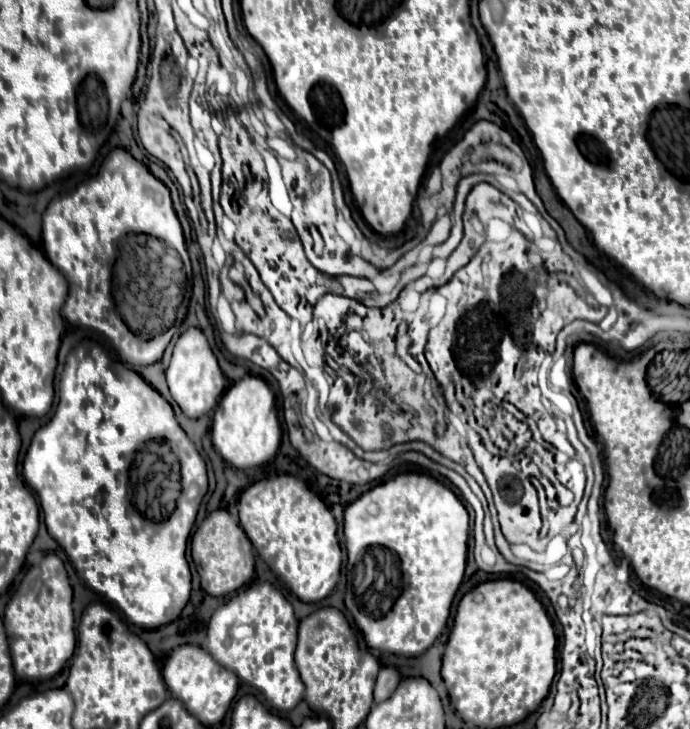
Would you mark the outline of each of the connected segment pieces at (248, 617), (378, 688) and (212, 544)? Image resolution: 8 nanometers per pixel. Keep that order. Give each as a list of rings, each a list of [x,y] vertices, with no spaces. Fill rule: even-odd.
[[[269,581],[253,583],[233,593],[215,609],[207,625],[207,651],[219,665],[233,671],[243,683],[259,689],[273,709],[293,709],[305,693],[305,685],[295,665],[297,617],[285,595]]]
[[[381,667],[377,683],[375,683],[375,691],[373,691],[373,703],[385,701],[397,689],[399,681],[401,681],[401,675],[399,675],[397,669],[393,669],[393,667]]]
[[[215,509],[207,513],[207,517],[199,523],[199,527],[191,535],[191,555],[197,565],[197,573],[201,577],[201,587],[215,597],[223,597],[227,593],[237,591],[253,577],[255,555],[253,545],[239,523],[225,511]]]

